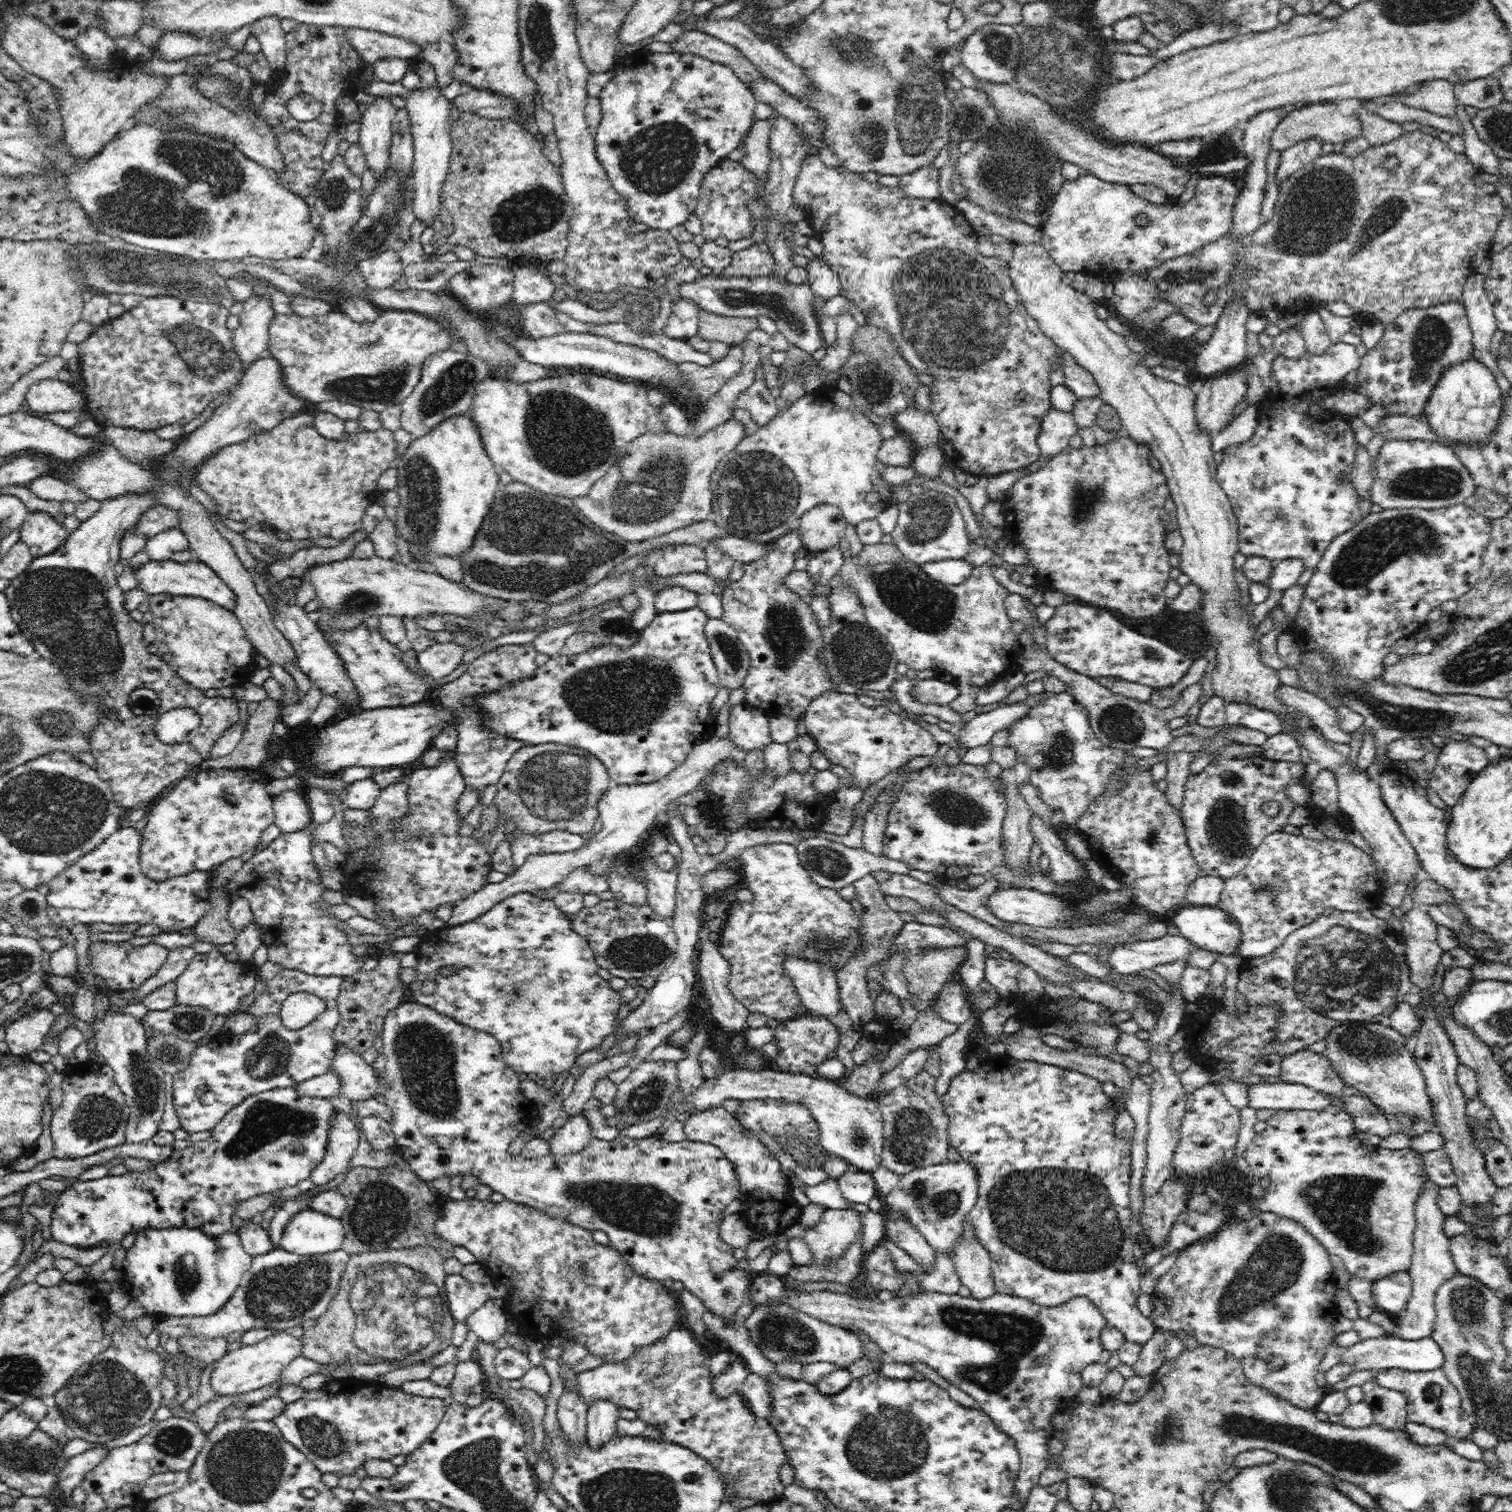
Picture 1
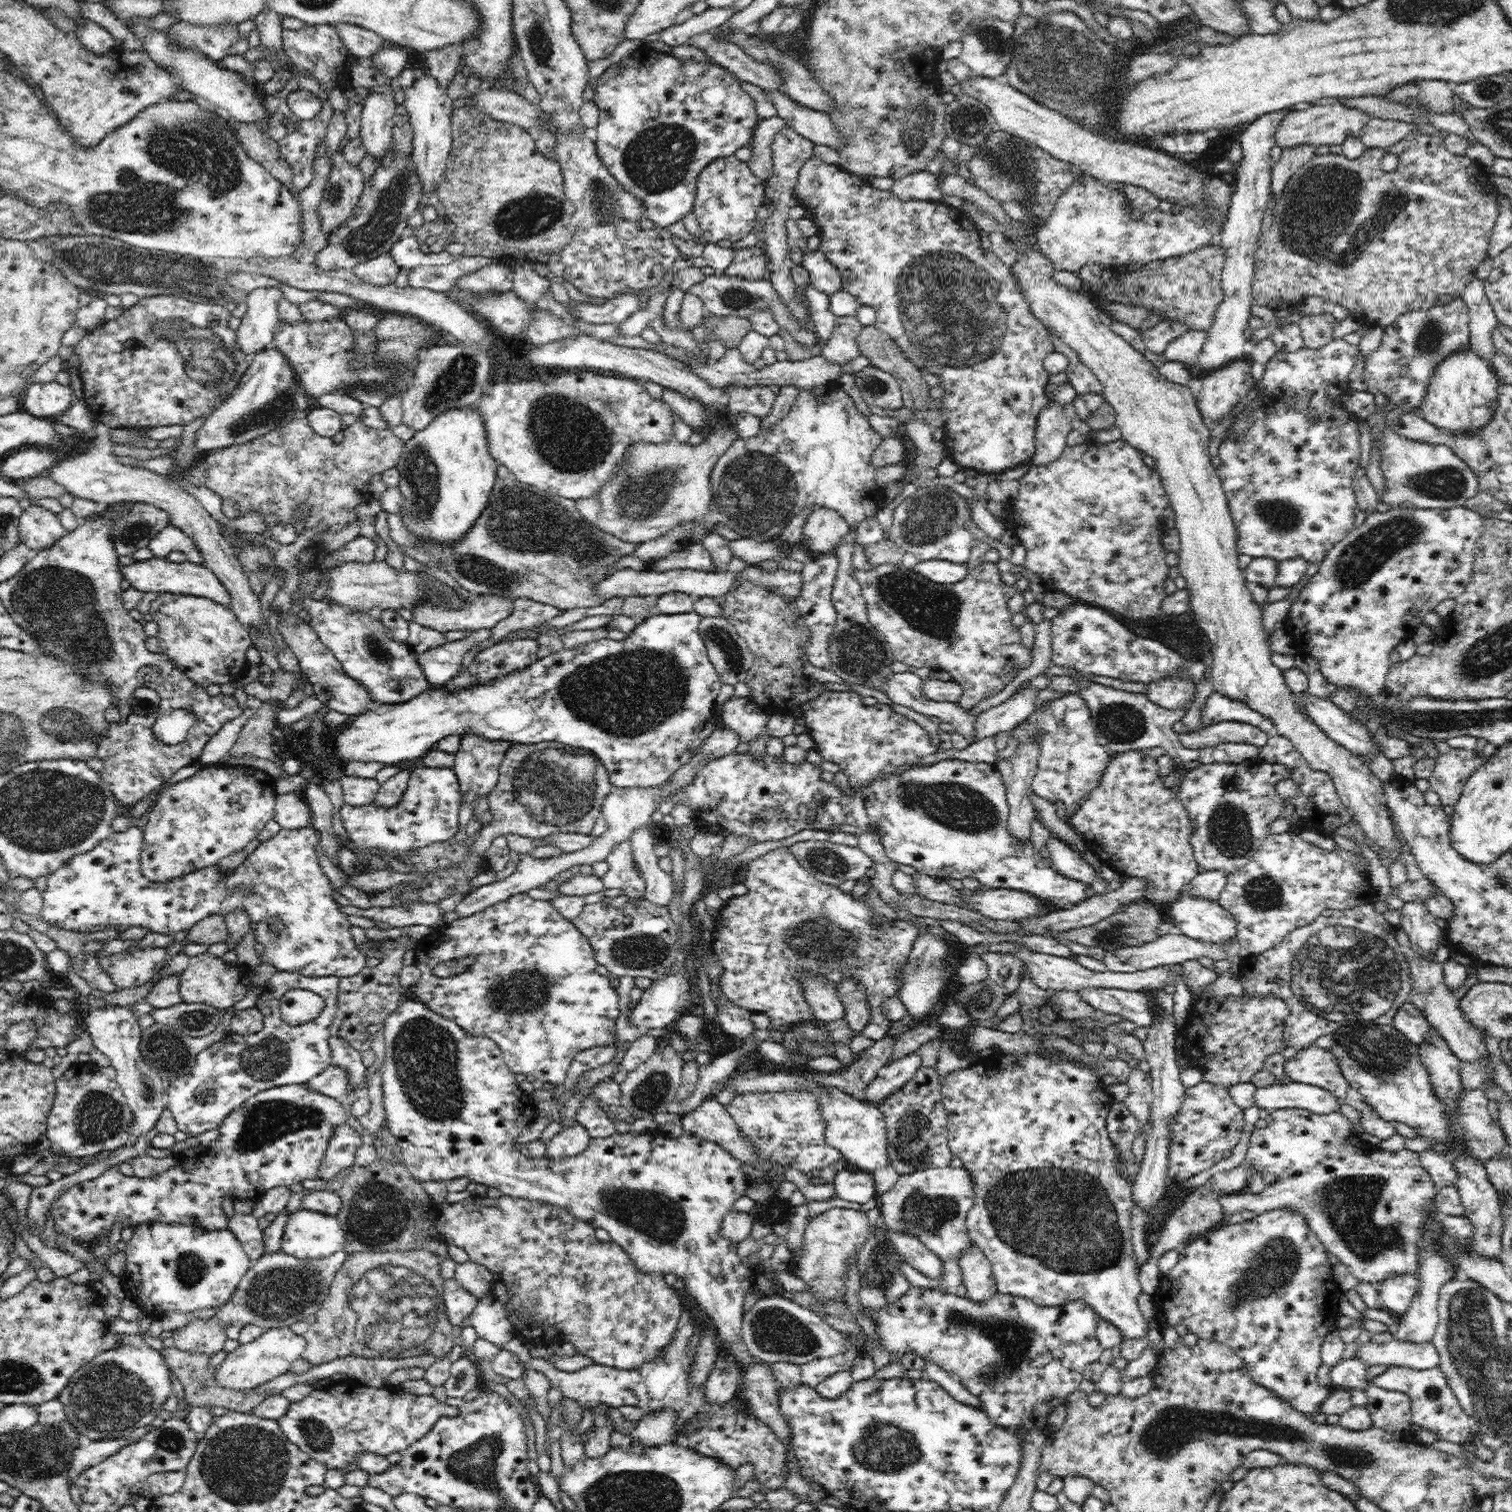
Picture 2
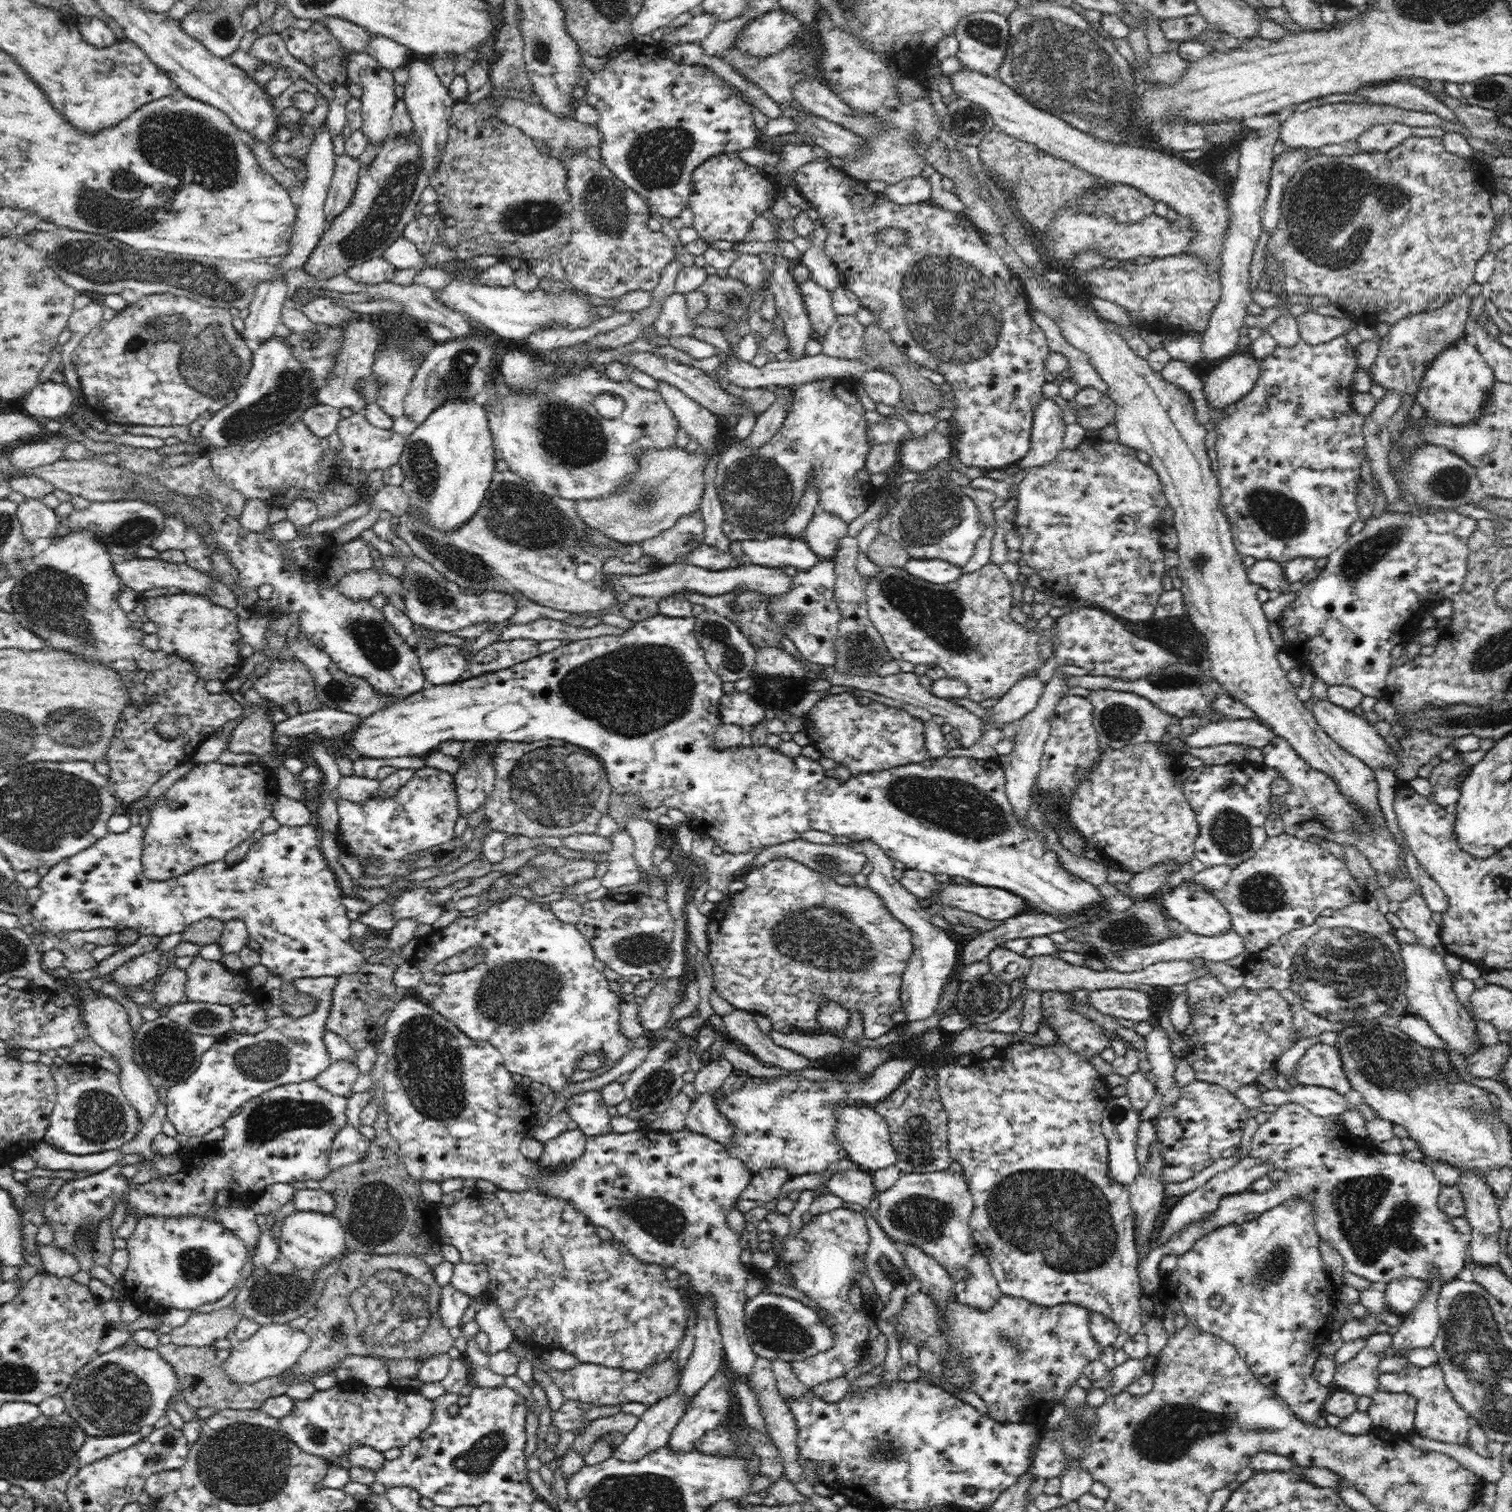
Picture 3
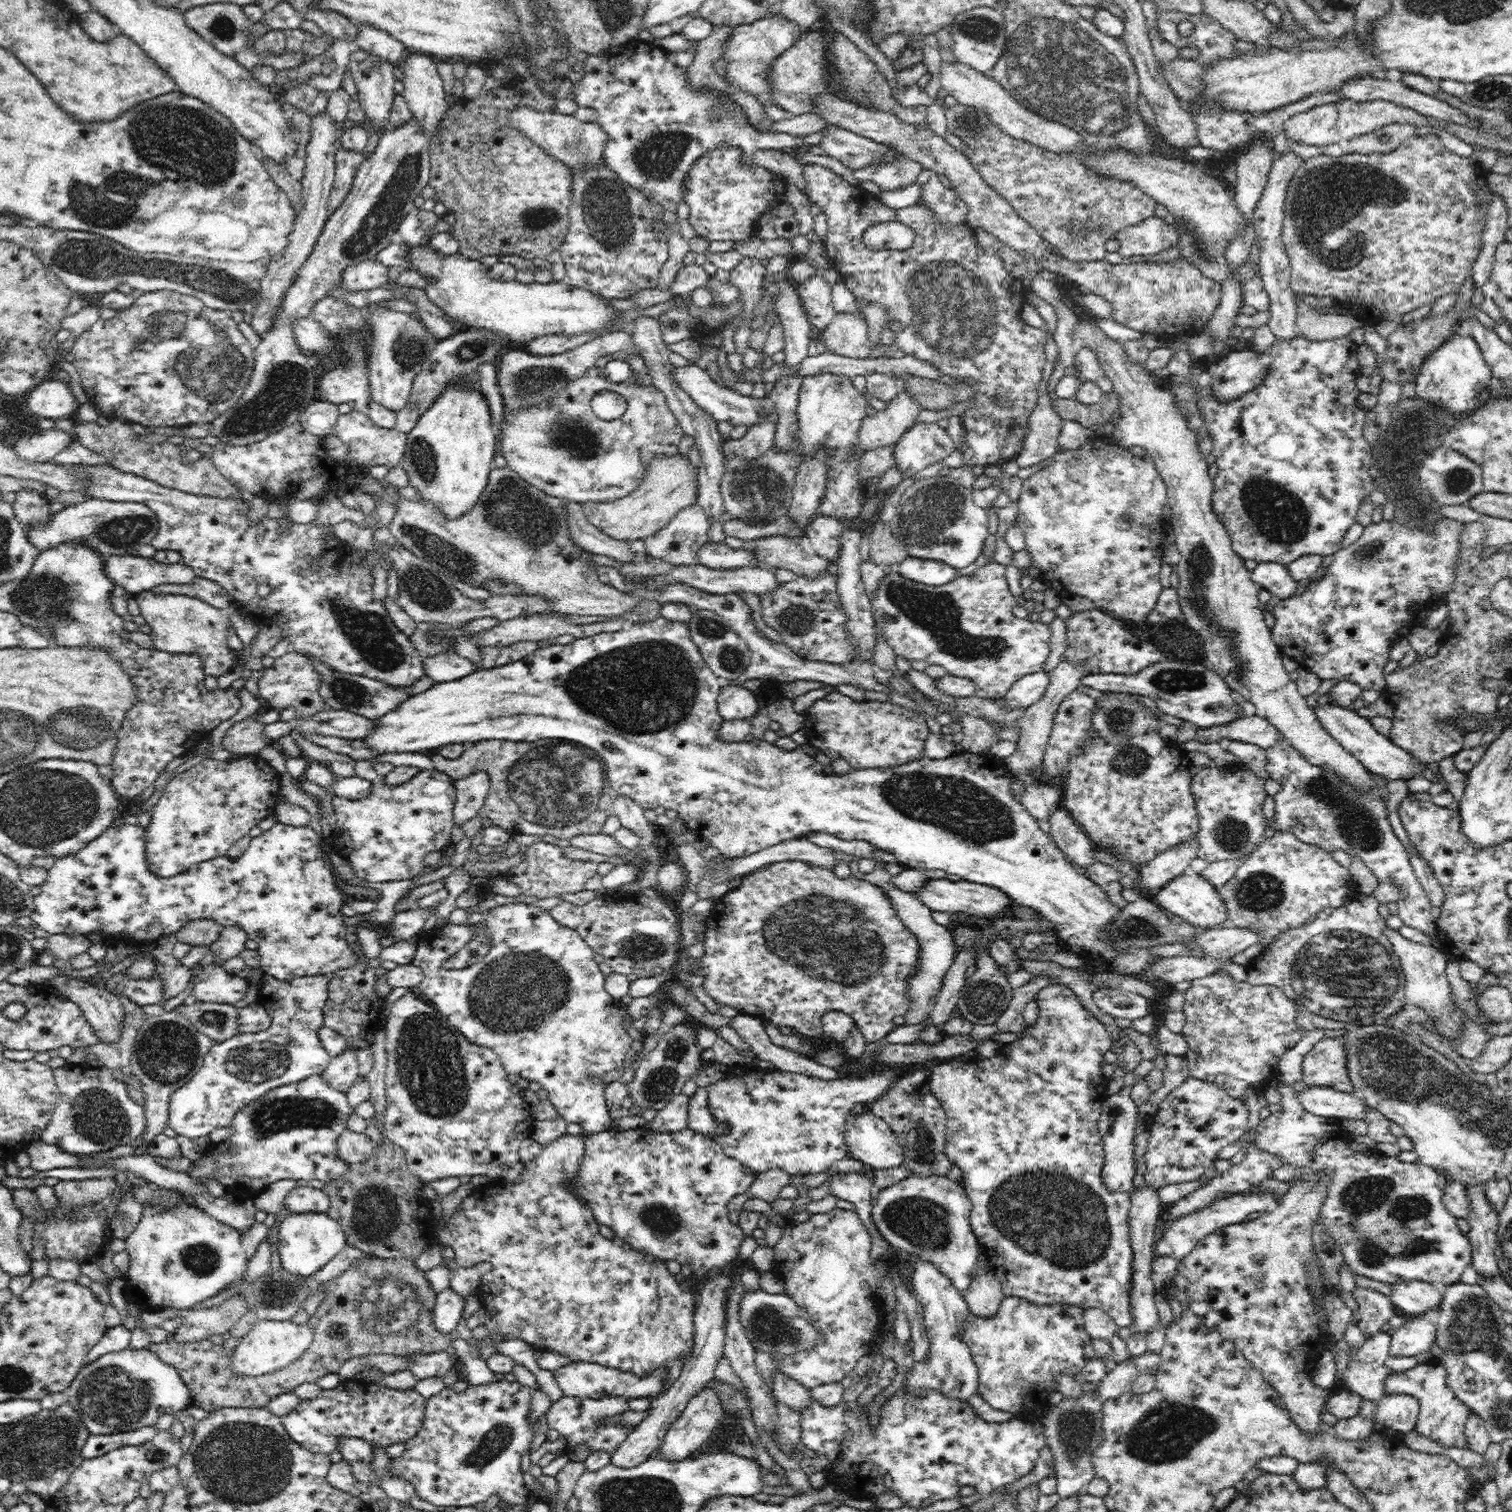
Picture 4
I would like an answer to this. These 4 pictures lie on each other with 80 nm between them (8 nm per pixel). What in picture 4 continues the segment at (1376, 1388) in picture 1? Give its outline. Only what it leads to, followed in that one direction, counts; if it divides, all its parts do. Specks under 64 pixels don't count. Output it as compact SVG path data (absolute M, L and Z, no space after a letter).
M1386 1395L1376 1401L1377 1427L1392 1429L1396 1435L1413 1432L1419 1416L1419 1401L1411 1395Z

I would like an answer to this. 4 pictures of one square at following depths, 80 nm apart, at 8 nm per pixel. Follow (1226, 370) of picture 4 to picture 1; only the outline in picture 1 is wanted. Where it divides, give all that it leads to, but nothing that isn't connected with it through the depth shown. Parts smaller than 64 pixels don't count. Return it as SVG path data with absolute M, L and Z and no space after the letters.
M1235 368L1228 372L1216 375L1215 377L1203 380L1202 390L1195 399L1195 416L1199 428L1208 432L1214 439L1233 420L1235 406L1245 397L1248 388L1248 374L1240 374Z

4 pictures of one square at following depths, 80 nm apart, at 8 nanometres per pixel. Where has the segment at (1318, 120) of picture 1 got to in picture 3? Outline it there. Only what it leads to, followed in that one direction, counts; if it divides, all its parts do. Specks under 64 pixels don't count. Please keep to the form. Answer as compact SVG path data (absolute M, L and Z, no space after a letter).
M1330 103L1312 107L1305 112L1294 111L1283 123L1278 131L1278 138L1286 148L1322 148L1326 144L1338 144L1355 141L1360 134L1374 124L1390 124L1401 122L1411 128L1416 126L1439 126L1441 118L1437 114L1426 111L1406 111L1402 107L1392 105L1372 105L1366 103Z

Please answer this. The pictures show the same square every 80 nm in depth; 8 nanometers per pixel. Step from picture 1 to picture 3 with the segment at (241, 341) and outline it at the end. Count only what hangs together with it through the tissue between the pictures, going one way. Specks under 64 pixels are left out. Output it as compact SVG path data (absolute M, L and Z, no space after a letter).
M280 278L257 283L254 296L248 301L250 313L243 320L245 331L242 339L258 340L262 344L274 336L274 329L281 319L281 306L288 297L289 289Z

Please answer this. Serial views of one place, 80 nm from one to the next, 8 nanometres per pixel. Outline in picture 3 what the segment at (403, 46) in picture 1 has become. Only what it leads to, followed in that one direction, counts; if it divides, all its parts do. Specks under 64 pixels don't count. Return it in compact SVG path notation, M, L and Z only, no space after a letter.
M324 17L321 23L339 40L351 54L364 54L369 32L361 26L340 17Z

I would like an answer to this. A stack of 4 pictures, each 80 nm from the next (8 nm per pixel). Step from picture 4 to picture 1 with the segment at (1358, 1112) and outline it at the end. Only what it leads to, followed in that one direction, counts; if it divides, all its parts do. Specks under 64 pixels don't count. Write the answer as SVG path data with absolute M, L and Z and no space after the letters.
M1258 1083L1248 1085L1248 1106L1260 1110L1324 1110L1332 1101L1327 1093L1298 1083Z

